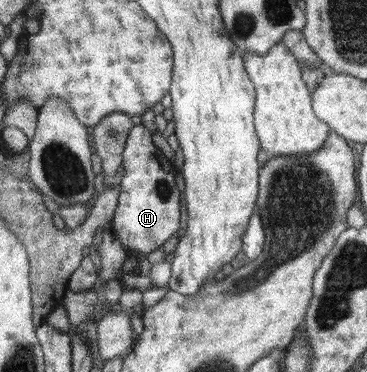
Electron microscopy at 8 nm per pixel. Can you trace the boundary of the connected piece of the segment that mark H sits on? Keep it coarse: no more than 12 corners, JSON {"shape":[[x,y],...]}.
{"shape":[[142,124],[124,148],[113,231],[145,258],[178,230],[170,162]]}

